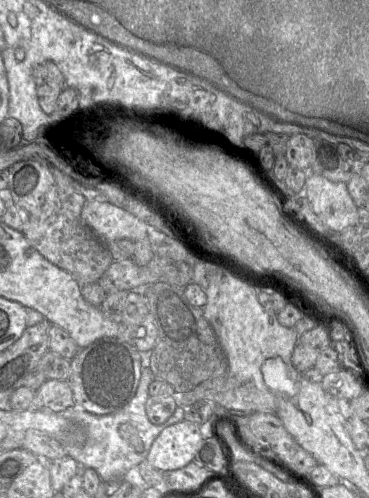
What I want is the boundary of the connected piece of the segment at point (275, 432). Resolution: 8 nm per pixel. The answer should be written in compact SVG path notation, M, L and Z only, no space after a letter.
M235 414L240 433L250 446L269 447L290 467L305 475L309 475L318 465L316 459L288 433L276 414Z

